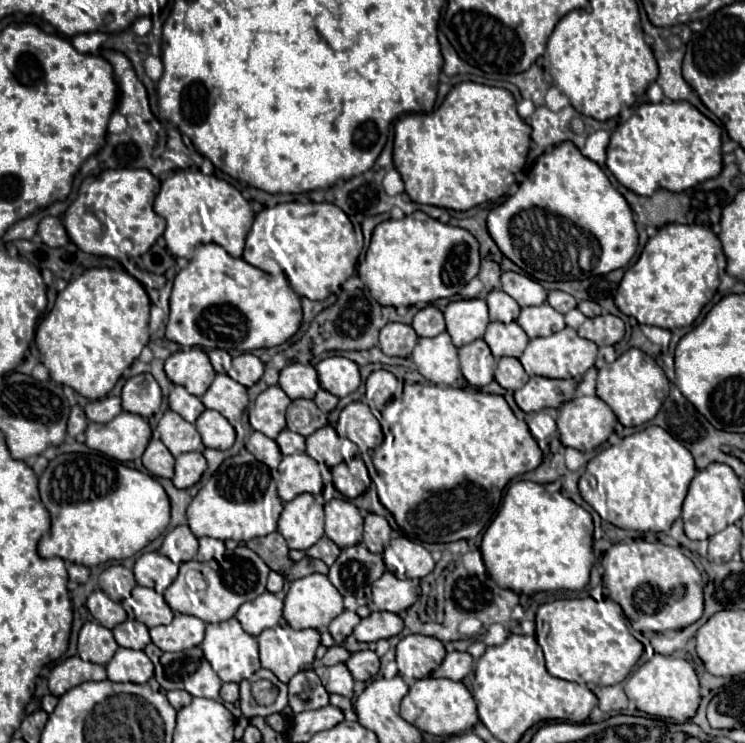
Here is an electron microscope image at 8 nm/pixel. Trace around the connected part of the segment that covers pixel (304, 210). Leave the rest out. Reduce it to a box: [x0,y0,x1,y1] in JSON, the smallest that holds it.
[242,202,363,300]

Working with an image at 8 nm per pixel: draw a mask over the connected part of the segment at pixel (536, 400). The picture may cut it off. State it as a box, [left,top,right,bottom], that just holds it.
[514,376,576,412]

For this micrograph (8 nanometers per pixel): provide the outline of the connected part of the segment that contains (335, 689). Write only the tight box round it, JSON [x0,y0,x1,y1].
[314,664,354,698]

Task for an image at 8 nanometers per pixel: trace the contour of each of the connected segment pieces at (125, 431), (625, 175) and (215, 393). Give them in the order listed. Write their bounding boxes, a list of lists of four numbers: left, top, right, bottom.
[[84,412,152,462],[606,102,720,196],[202,374,248,422]]

